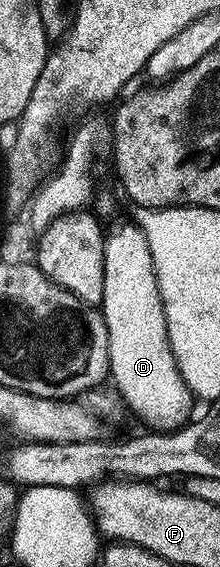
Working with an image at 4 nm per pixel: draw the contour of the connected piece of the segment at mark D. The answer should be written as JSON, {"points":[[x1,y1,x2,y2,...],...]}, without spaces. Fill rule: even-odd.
{"points":[[136,222,117,223,113,228,108,228,103,297,99,310,105,316,107,325,109,375,120,402,124,406,126,403,149,426,146,428,154,432,177,430,190,418,189,410,195,404,195,396,183,381,179,365,171,353,151,249]]}

